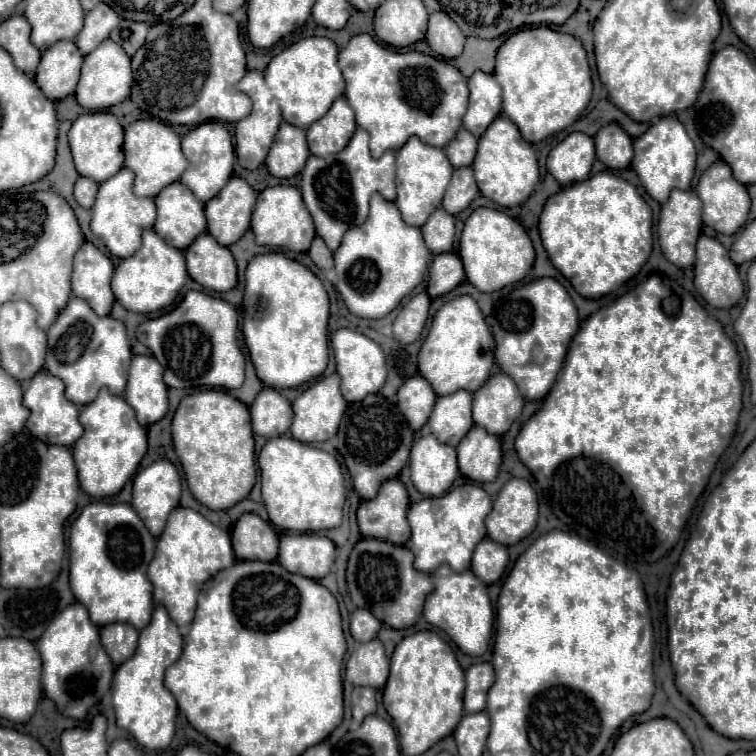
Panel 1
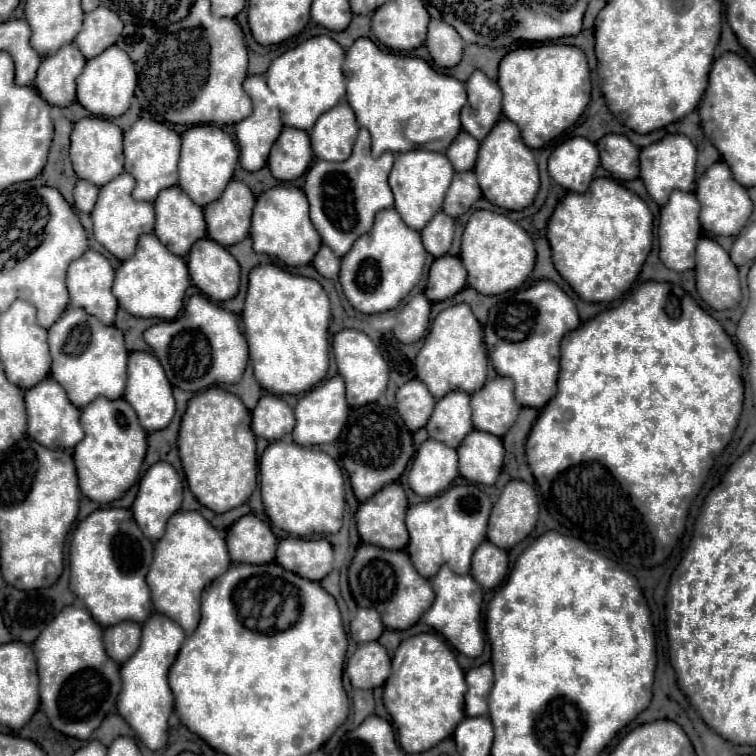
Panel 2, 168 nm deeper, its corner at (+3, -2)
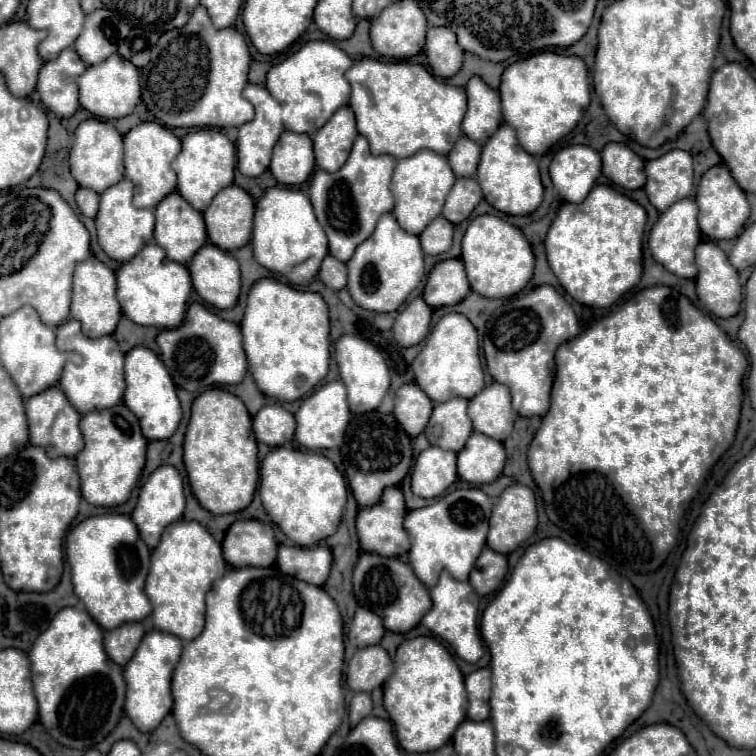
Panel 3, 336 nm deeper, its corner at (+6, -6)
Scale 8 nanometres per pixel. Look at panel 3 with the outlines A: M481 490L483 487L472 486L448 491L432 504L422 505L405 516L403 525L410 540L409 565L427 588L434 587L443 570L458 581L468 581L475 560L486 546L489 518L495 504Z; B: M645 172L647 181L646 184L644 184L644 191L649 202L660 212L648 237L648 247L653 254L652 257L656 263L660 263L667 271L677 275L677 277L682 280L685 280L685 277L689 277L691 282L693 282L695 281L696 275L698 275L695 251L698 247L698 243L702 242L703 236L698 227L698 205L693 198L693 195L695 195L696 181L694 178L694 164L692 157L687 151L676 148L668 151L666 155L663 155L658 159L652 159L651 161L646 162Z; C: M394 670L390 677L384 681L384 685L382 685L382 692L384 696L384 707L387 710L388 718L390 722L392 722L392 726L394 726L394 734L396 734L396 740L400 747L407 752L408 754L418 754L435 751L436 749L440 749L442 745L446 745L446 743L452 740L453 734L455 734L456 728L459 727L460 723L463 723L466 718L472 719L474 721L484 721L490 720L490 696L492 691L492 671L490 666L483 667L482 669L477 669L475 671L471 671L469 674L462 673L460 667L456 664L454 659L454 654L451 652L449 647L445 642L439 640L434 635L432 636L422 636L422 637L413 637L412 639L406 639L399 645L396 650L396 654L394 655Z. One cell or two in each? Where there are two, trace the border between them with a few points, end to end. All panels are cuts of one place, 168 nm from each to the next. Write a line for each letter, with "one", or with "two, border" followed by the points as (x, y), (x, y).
A: one
B: two, border (692, 196), (680, 198), (660, 212)
C: two, border (465, 674), (463, 681), (467, 693), (467, 717)

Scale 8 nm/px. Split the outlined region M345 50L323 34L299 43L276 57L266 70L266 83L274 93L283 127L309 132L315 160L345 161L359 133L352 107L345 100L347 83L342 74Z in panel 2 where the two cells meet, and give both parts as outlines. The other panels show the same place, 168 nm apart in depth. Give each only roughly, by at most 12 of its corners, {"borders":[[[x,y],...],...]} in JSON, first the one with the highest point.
{"borders":[[[323,34],[272,61],[282,128],[310,132],[345,98],[345,50]],[[343,99],[309,132],[314,159],[345,161],[358,133]]]}

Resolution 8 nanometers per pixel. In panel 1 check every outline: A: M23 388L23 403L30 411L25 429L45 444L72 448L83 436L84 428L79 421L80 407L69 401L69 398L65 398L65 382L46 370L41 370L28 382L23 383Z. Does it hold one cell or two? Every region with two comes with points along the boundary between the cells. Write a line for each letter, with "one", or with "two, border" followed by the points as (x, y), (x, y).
A: one

